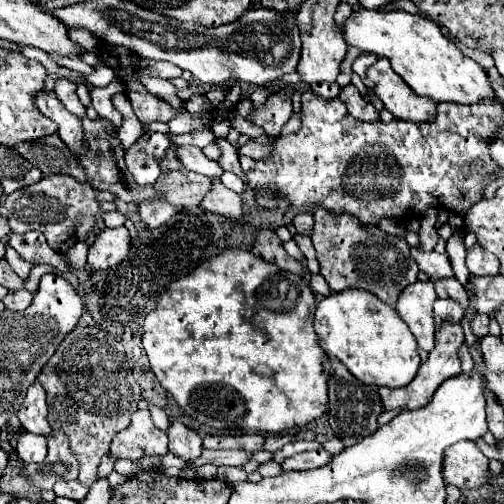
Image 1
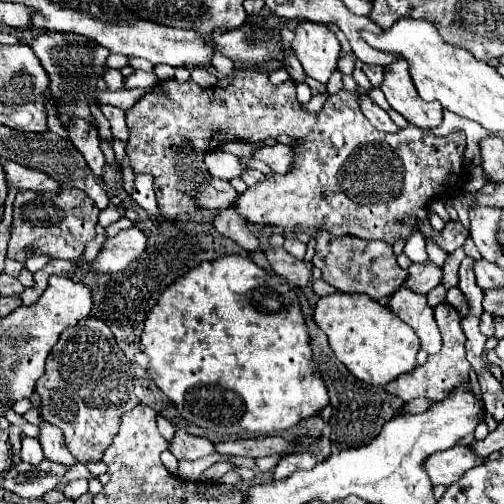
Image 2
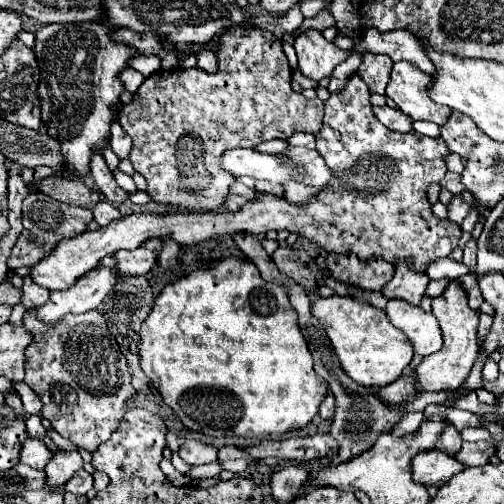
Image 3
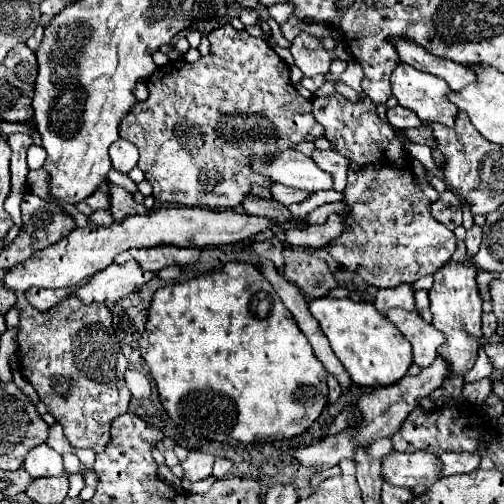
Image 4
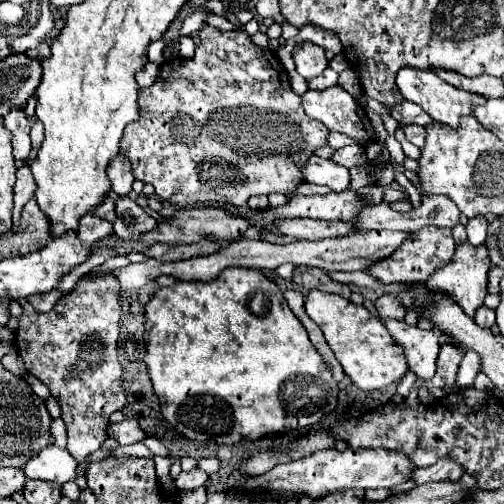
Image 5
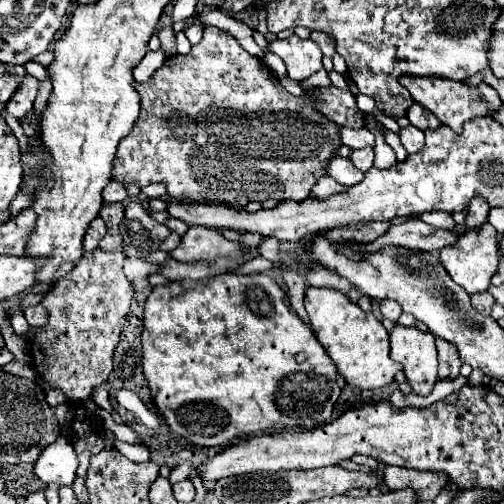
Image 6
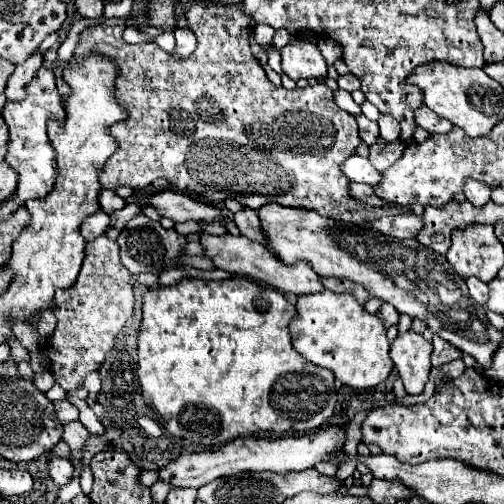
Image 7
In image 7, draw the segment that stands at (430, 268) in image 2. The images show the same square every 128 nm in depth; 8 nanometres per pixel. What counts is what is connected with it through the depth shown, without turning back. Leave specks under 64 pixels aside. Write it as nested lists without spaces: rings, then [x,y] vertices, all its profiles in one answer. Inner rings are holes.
[[[382,304],[382,308],[378,310],[378,316],[380,316],[380,320],[384,320],[388,326],[398,324],[398,310],[396,310],[392,304]]]

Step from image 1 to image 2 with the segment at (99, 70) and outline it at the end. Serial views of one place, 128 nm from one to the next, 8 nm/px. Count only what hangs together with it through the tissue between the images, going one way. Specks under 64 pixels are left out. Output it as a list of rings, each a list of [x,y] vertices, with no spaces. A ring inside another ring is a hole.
[[[106,70],[104,72],[104,80],[106,80],[110,90],[120,90],[120,88],[124,88],[126,76],[120,70]]]

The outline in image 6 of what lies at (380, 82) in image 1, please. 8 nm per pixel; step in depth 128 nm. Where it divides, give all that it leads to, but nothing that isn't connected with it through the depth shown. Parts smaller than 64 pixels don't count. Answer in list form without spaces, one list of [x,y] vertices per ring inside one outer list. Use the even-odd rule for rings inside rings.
[[[402,76],[400,84],[412,94],[414,102],[428,108],[442,124],[450,126],[454,132],[462,132],[462,126],[466,120],[472,120],[476,116],[490,116],[502,106],[498,92],[494,88],[490,88],[486,82],[482,82],[478,86],[470,86],[464,82],[456,82],[450,78],[438,78],[438,76],[424,76],[424,78]]]

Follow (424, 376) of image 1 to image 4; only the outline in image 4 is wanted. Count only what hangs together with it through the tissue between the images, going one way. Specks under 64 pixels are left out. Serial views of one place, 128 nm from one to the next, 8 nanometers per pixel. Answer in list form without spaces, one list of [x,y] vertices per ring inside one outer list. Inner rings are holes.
[[[466,256],[464,262],[448,260],[436,274],[434,284],[428,290],[430,294],[430,312],[432,312],[432,326],[446,336],[440,354],[450,362],[452,376],[462,376],[468,368],[472,368],[476,360],[476,352],[480,348],[480,316],[482,316],[482,298],[476,284],[478,268],[474,266],[472,256]]]

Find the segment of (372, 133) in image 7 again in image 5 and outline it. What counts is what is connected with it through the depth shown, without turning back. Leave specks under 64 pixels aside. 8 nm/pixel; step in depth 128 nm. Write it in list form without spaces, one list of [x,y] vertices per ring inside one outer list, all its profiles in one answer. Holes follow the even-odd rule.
[[[330,132],[330,136],[328,136],[330,140],[328,140],[328,144],[332,146],[332,148],[344,148],[344,146],[348,146],[348,144],[358,144],[352,136],[348,136],[348,134],[340,134],[340,132]]]

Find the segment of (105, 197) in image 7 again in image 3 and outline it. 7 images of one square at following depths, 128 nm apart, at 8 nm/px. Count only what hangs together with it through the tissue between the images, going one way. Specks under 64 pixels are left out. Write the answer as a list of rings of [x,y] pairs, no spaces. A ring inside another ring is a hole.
[[[114,120],[114,124],[112,124],[112,138],[110,138],[110,146],[112,146],[112,150],[116,152],[116,156],[118,156],[120,160],[126,160],[126,158],[130,156],[132,140],[130,140],[130,136],[120,128],[118,120]]]

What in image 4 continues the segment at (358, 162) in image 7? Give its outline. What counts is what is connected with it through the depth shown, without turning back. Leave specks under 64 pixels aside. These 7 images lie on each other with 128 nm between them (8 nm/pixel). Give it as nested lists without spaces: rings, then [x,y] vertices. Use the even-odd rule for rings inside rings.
[[[298,150],[280,152],[270,160],[270,164],[252,164],[252,166],[258,172],[264,172],[264,176],[268,176],[270,180],[284,186],[304,188],[310,192],[330,190],[334,186],[332,174],[320,170],[310,156],[304,156]]]

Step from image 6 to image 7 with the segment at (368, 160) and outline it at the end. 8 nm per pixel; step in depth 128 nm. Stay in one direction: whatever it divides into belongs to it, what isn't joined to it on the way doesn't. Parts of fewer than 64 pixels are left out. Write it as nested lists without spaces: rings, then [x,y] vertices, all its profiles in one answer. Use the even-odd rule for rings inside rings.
[[[396,140],[396,142],[386,142],[386,144],[372,144],[370,146],[370,162],[376,170],[386,172],[386,168],[390,168],[406,150],[406,144]]]

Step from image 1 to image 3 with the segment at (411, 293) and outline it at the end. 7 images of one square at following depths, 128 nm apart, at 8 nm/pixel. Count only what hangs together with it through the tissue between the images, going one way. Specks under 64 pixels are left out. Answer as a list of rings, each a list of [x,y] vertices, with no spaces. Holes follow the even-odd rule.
[[[390,300],[386,314],[408,336],[416,354],[430,356],[442,348],[442,332],[434,314],[426,314],[422,308],[404,304],[402,300]]]

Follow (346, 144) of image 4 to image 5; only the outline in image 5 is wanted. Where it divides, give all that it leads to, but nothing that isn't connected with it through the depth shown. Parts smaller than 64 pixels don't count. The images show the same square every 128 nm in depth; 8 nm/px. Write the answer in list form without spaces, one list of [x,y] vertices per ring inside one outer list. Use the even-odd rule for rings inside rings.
[[[340,86],[326,90],[306,90],[302,94],[302,106],[306,114],[320,120],[328,130],[344,132],[360,144],[374,140],[371,123],[364,108]],[[426,226],[414,234],[408,236],[408,240],[394,252],[394,256],[390,256],[388,260],[376,262],[372,264],[372,268],[368,268],[366,272],[384,282],[384,284],[392,284],[392,282],[426,282],[428,276],[444,262],[448,262],[454,254],[454,238],[450,228],[436,228],[436,226]]]

